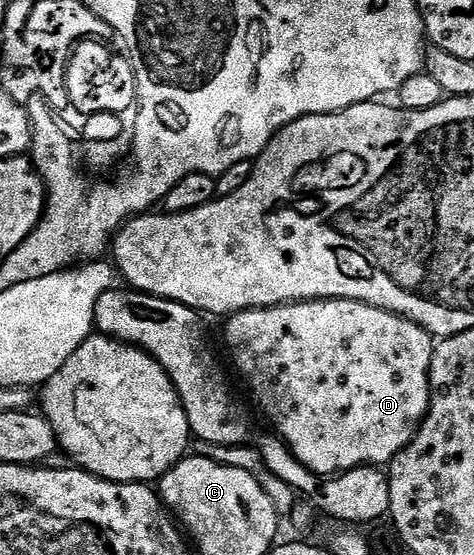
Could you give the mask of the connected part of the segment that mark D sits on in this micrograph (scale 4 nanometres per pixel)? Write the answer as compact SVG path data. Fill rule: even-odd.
M338 297L319 301L294 301L292 305L276 305L270 309L244 309L241 313L232 314L226 321L229 321L225 325L225 341L229 344L229 353L233 356L238 371L245 376L254 399L261 404L262 411L277 428L274 429L276 436L285 442L286 447L295 455L295 459L299 459L303 467L316 473L318 478L329 479L360 465L388 466L389 462L394 461L413 442L415 435L420 431L431 400L429 372L435 348L433 334L422 325L417 325L398 313L388 313L386 309L362 301L348 301Z

